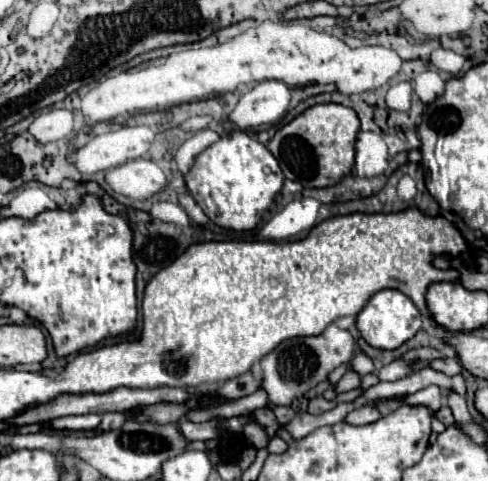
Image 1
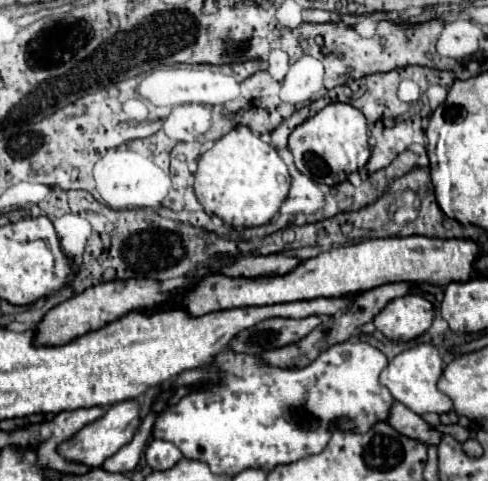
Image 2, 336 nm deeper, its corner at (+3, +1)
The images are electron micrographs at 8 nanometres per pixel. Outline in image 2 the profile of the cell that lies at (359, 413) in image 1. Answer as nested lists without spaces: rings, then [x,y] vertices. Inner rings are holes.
[[[394,402],[390,406],[390,416],[386,422],[400,434],[420,440],[420,442],[426,442],[426,444],[438,444],[438,440],[442,436],[440,432],[432,430],[418,414],[414,414],[404,404],[398,404],[398,402]]]

